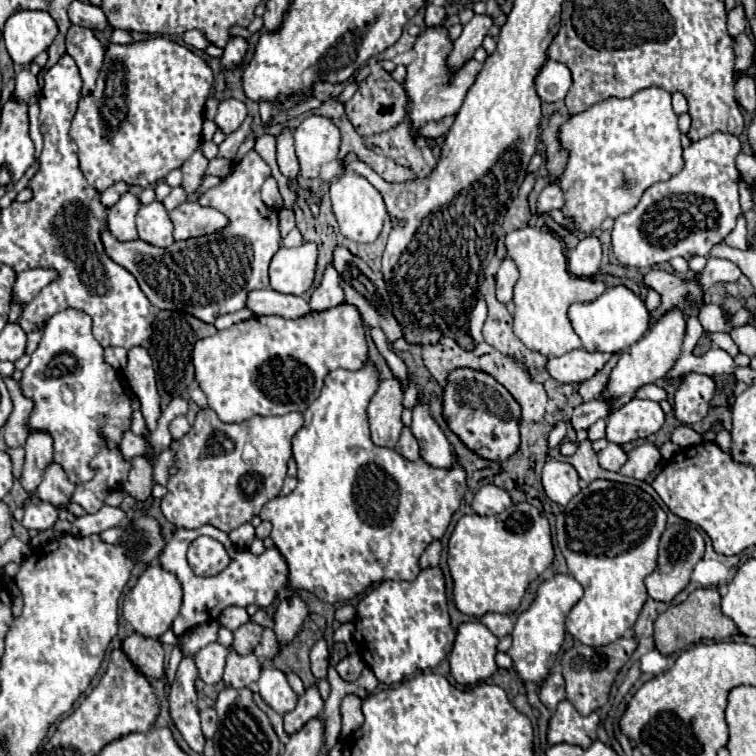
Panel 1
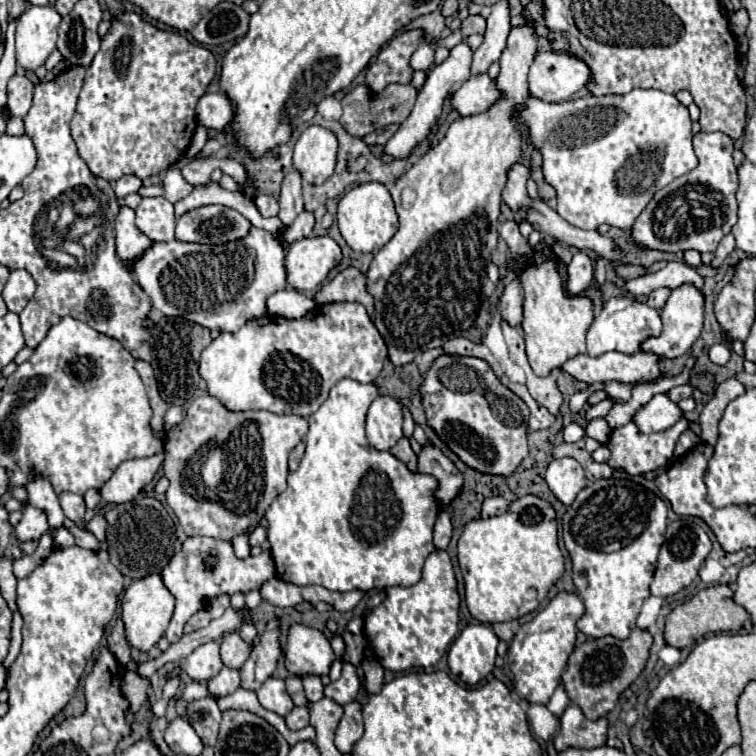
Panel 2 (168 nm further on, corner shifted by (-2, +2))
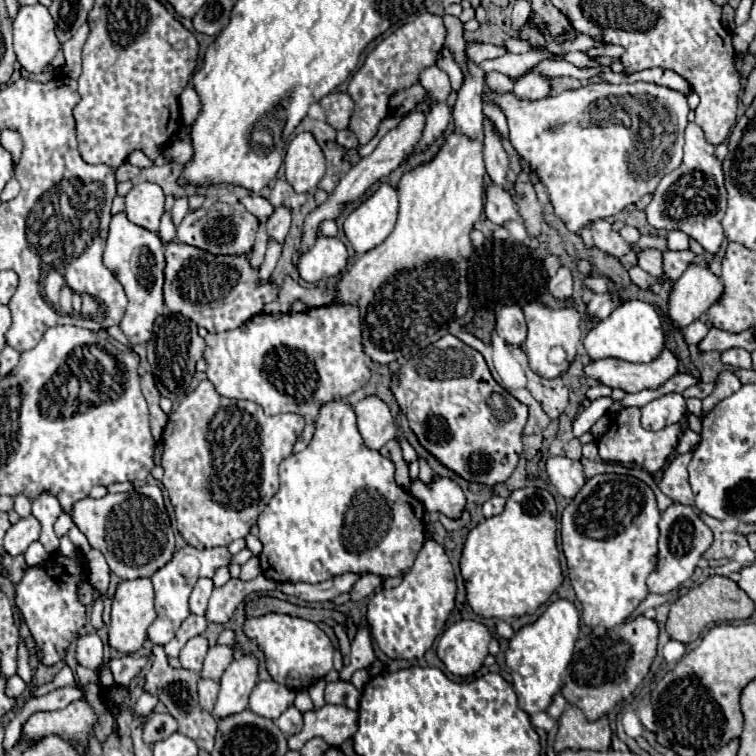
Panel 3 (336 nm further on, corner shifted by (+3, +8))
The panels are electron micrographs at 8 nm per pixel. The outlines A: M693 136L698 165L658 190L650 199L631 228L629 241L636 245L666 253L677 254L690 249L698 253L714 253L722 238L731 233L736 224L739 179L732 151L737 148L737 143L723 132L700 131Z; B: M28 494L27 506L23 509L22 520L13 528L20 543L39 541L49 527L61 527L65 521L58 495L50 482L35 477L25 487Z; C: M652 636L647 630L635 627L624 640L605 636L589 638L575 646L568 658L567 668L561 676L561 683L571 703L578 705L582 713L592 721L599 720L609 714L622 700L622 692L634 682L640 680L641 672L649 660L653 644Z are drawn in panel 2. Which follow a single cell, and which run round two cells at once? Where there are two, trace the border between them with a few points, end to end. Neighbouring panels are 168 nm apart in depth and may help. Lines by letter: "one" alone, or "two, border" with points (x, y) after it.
A: one
B: two, border (27, 505), (33, 505), (41, 509), (46, 516), (49, 526)
C: one

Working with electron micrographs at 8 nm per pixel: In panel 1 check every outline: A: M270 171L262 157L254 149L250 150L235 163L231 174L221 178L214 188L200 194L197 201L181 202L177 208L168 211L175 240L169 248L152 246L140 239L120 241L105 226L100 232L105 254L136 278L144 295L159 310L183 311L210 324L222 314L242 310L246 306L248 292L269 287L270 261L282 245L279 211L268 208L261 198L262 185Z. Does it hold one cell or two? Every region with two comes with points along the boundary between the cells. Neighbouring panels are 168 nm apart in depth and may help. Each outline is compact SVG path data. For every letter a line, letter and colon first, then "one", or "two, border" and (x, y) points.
A: two, border (197, 200), (201, 205), (218, 209), (227, 218), (227, 223), (210, 234), (175, 241)

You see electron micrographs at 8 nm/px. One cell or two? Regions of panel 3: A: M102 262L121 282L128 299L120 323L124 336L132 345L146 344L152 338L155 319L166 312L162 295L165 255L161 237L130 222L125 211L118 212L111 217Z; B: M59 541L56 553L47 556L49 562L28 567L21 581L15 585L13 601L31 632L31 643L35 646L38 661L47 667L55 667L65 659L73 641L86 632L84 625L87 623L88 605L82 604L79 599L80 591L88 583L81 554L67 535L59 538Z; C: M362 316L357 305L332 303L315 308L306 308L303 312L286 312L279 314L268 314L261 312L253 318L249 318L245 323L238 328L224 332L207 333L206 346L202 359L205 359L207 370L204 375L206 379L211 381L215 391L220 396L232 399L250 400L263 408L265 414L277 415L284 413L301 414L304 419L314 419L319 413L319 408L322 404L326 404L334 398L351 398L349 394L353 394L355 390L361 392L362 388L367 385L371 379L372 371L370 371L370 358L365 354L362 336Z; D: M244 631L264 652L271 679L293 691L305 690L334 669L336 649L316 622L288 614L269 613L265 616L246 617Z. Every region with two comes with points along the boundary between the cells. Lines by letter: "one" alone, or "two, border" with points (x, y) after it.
A: one
B: one
C: one
D: one

